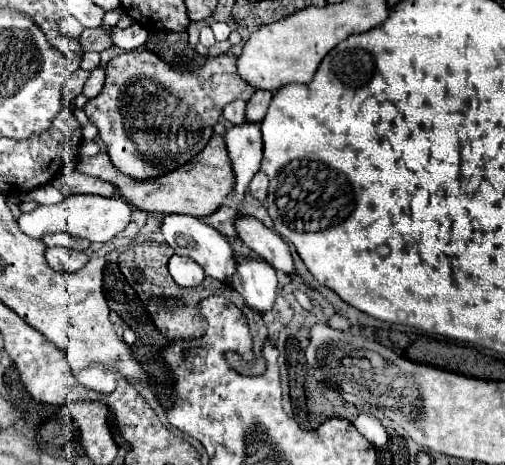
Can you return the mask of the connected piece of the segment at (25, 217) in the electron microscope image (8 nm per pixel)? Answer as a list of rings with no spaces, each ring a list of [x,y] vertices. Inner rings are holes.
[[[73,195],[65,197],[57,205],[41,205],[29,213],[21,213],[17,219],[23,233],[41,239],[47,233],[67,231],[73,237],[87,239],[91,243],[107,243],[117,233],[121,233],[131,221],[131,205],[121,197],[101,197],[101,195]]]

